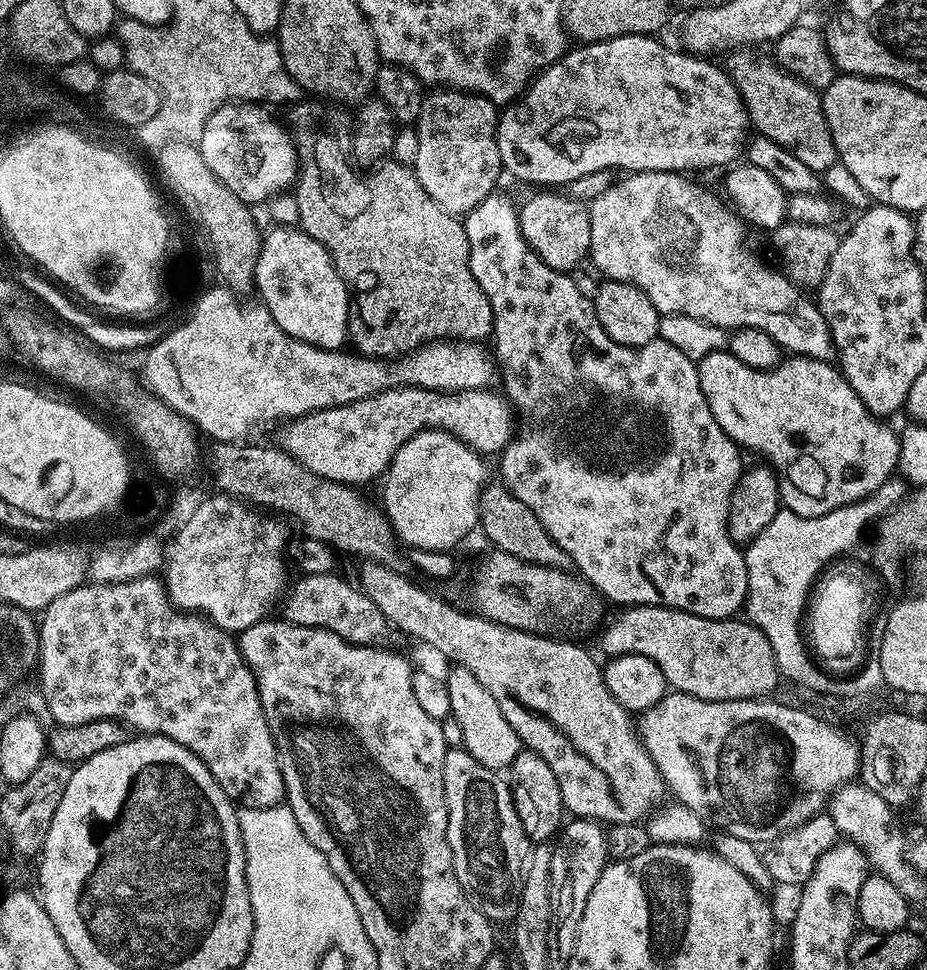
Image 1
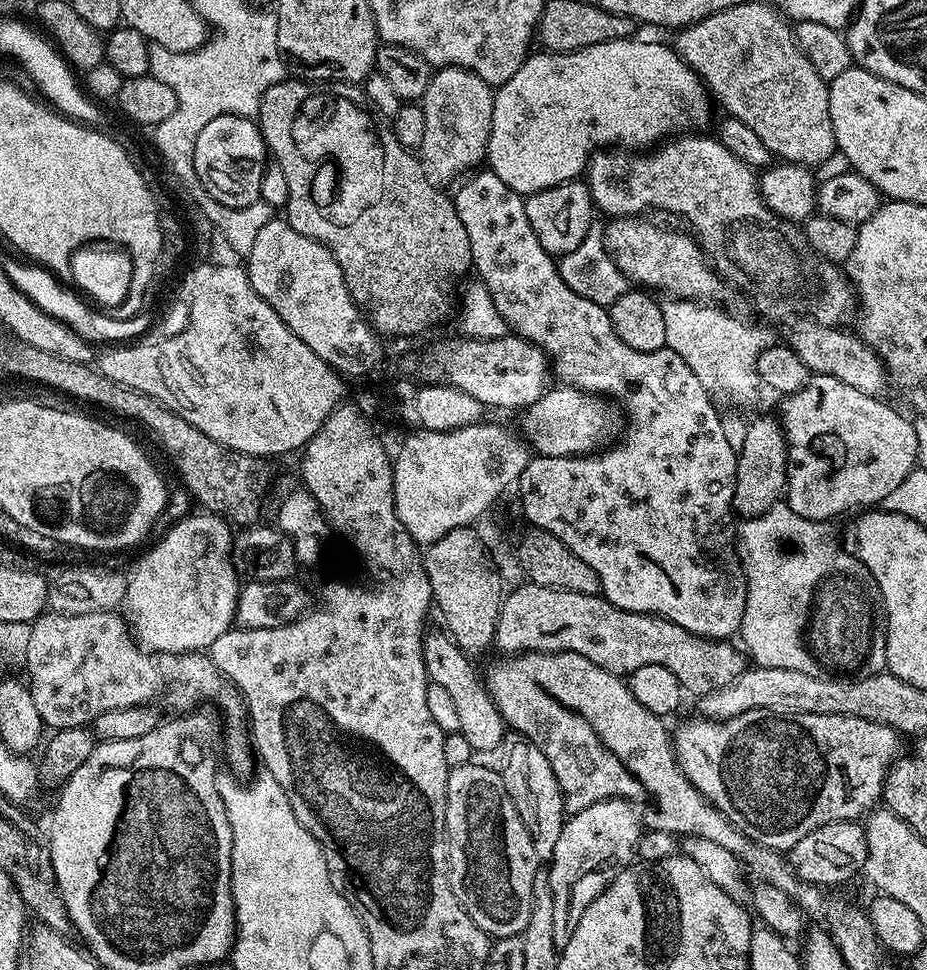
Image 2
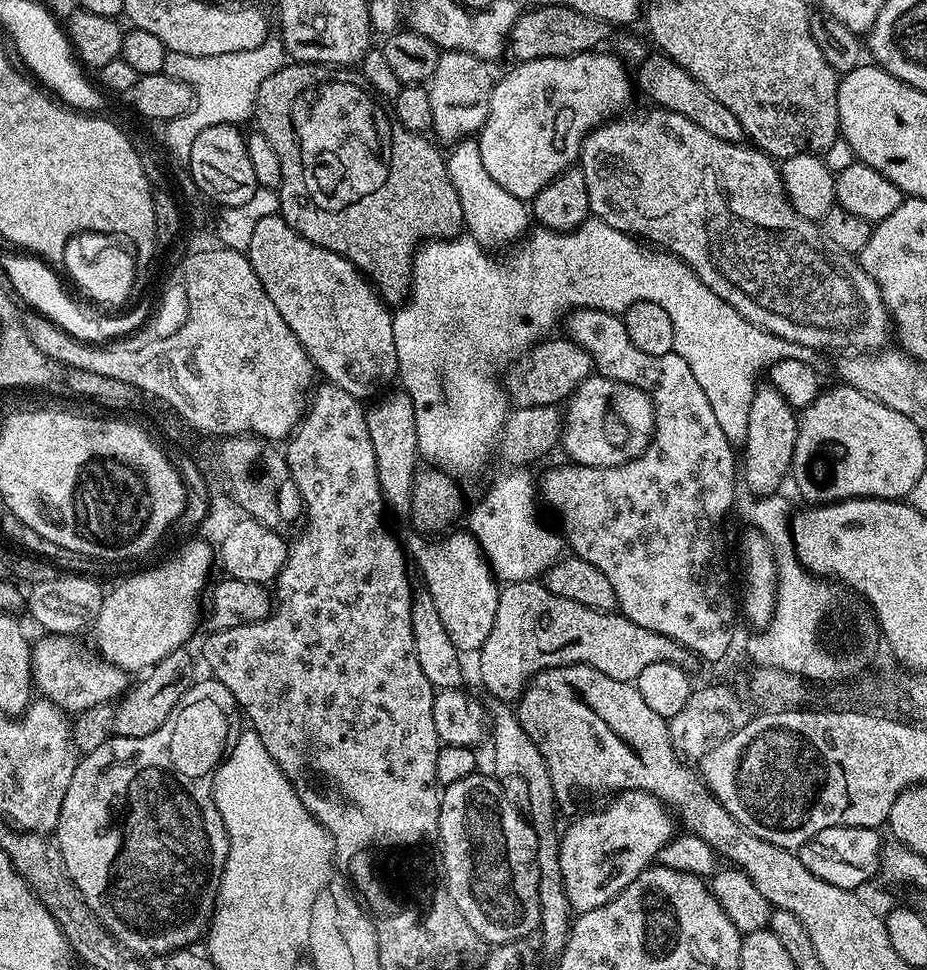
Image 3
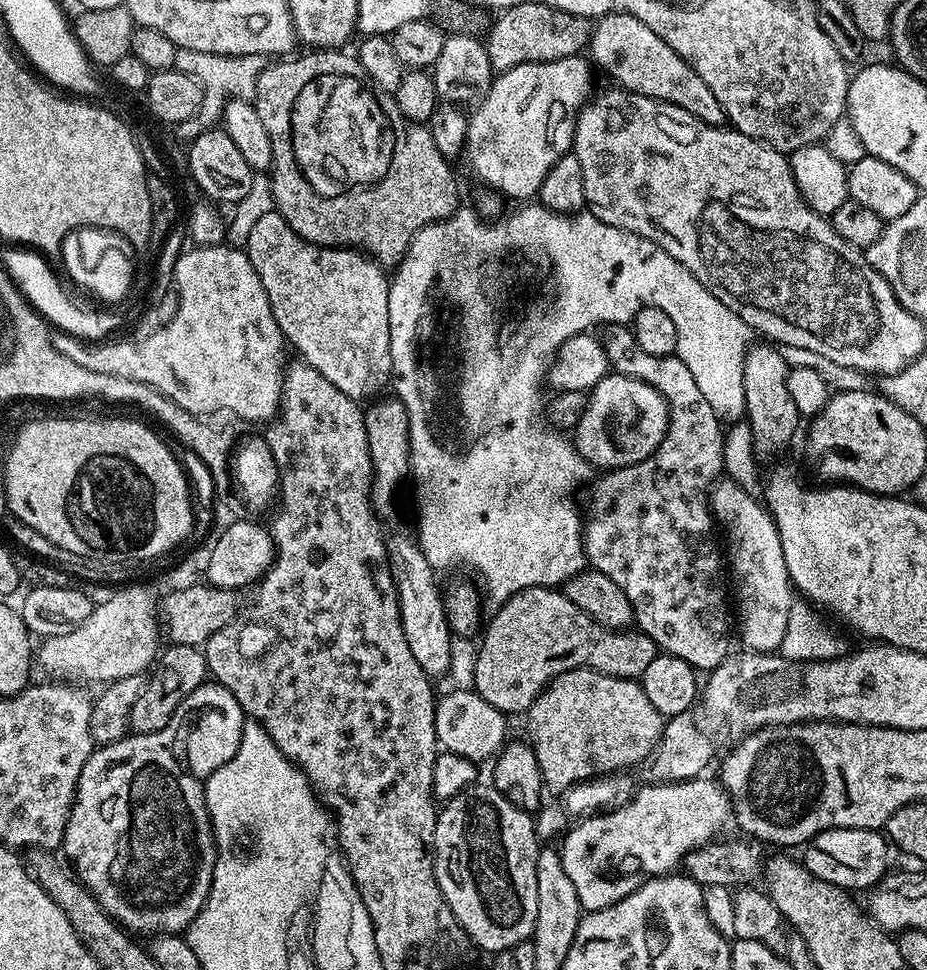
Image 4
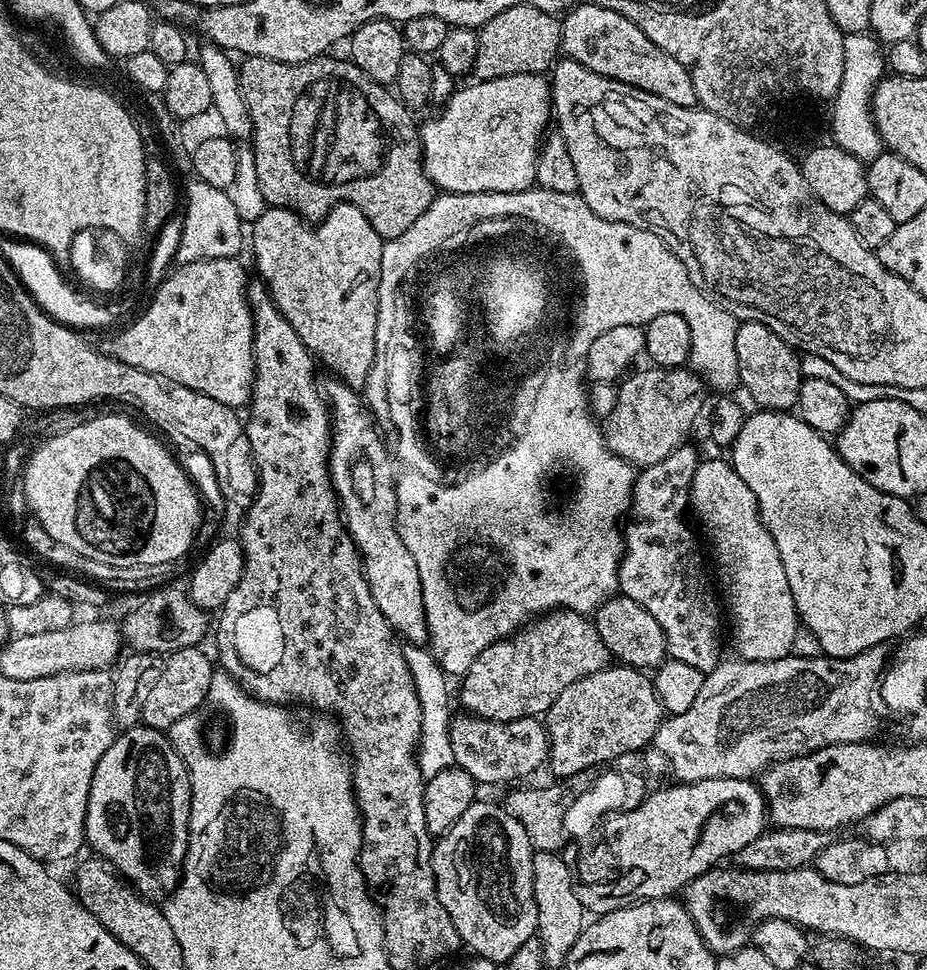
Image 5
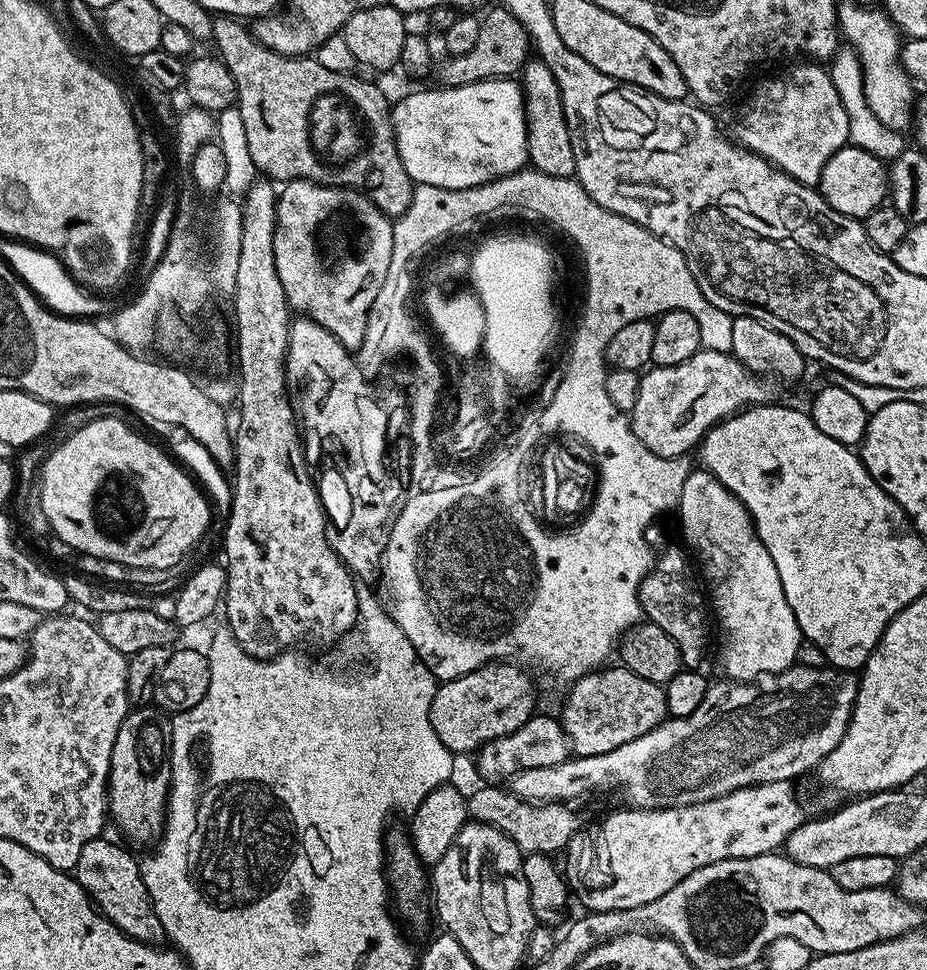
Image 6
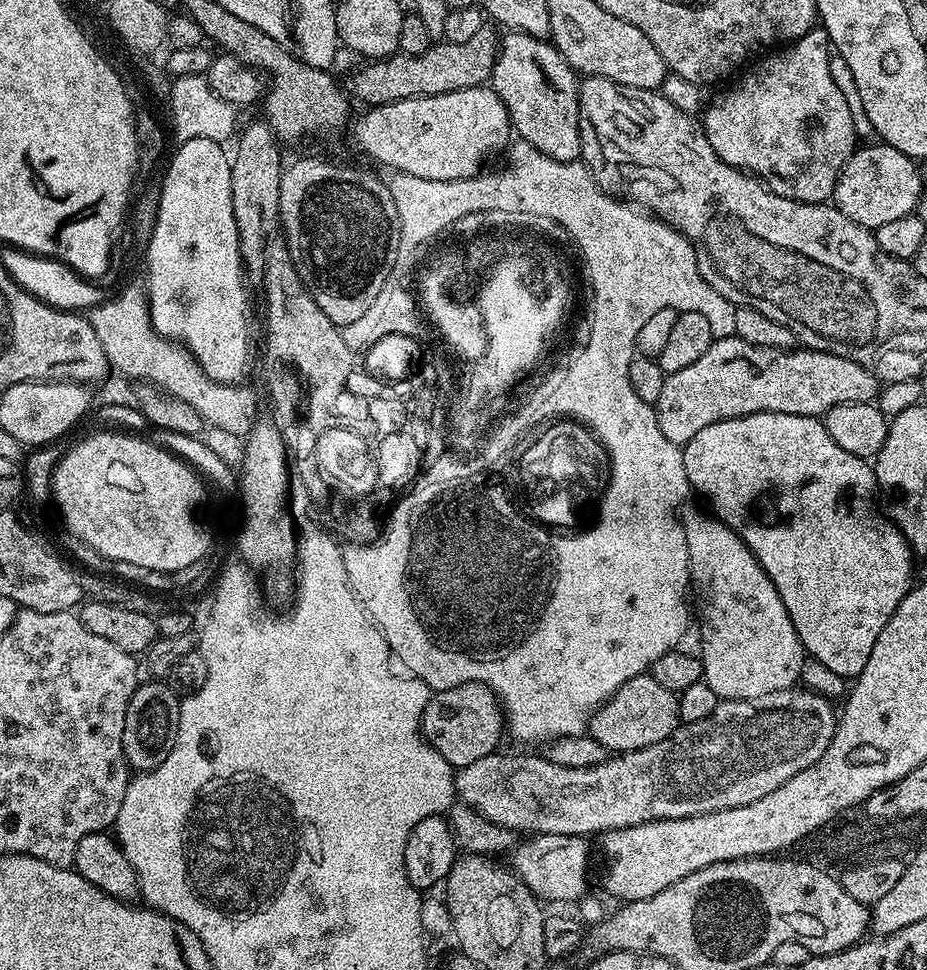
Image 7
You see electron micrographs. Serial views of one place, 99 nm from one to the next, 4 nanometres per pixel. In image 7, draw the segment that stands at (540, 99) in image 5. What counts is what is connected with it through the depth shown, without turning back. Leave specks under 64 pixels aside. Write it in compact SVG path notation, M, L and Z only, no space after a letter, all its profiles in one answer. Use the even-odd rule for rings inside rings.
M490 86L463 88L437 96L411 96L398 102L377 104L369 107L365 116L356 120L352 130L352 140L372 160L392 168L396 172L414 174L418 178L454 180L470 178L481 171L487 156L492 156L510 136L508 111L502 98Z

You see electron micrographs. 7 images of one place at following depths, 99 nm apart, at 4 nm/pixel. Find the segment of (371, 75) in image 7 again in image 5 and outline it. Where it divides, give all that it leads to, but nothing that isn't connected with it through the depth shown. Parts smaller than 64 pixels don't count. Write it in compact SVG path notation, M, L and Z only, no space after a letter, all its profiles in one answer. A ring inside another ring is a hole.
M527 2L522 6L510 6L502 10L494 18L481 24L478 29L478 54L471 75L476 80L493 80L499 76L513 76L514 74L547 73L562 52L560 26L561 21L553 13L538 10L538 6L530 6Z

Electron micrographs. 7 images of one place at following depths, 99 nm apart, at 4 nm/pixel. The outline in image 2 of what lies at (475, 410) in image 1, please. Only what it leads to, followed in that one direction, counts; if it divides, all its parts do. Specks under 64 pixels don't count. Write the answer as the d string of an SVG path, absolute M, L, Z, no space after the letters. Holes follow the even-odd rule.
M556 386L545 392L541 400L523 409L522 416L525 430L532 434L531 447L542 456L592 454L611 445L622 432L622 412L615 403L567 386Z

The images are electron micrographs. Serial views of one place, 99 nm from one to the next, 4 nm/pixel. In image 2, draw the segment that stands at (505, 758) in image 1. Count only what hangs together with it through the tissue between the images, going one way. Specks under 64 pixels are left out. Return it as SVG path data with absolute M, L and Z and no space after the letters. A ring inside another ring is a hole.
M443 631L440 632L434 633L433 636L425 635L422 640L424 665L428 671L429 681L444 687L450 693L450 699L454 702L454 710L458 710L460 732L466 738L466 742L470 742L473 753L488 752L491 748L496 747L499 749L505 743L504 732L506 733L502 714L496 708L492 697L488 695L485 681L481 673L480 676L476 673L470 656L455 643L452 636Z

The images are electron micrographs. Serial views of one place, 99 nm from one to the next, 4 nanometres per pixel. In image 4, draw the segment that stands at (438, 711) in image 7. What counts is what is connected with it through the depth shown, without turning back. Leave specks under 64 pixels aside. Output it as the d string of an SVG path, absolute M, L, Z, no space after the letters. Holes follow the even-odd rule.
M533 586L522 590L491 615L492 621L487 621L482 632L484 641L472 668L470 684L490 706L505 714L527 713L541 690L564 672L593 668L607 676L636 680L658 655L656 643L643 632L604 628L556 588Z

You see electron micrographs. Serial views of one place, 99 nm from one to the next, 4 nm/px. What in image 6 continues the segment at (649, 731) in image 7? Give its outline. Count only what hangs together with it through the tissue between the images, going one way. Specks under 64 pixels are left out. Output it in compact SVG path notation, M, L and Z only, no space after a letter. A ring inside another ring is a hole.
M605 666L588 672L571 685L564 700L562 723L571 751L576 756L593 756L618 750L626 742L634 742L642 734L658 727L668 716L664 689L646 678L638 678L623 666Z

